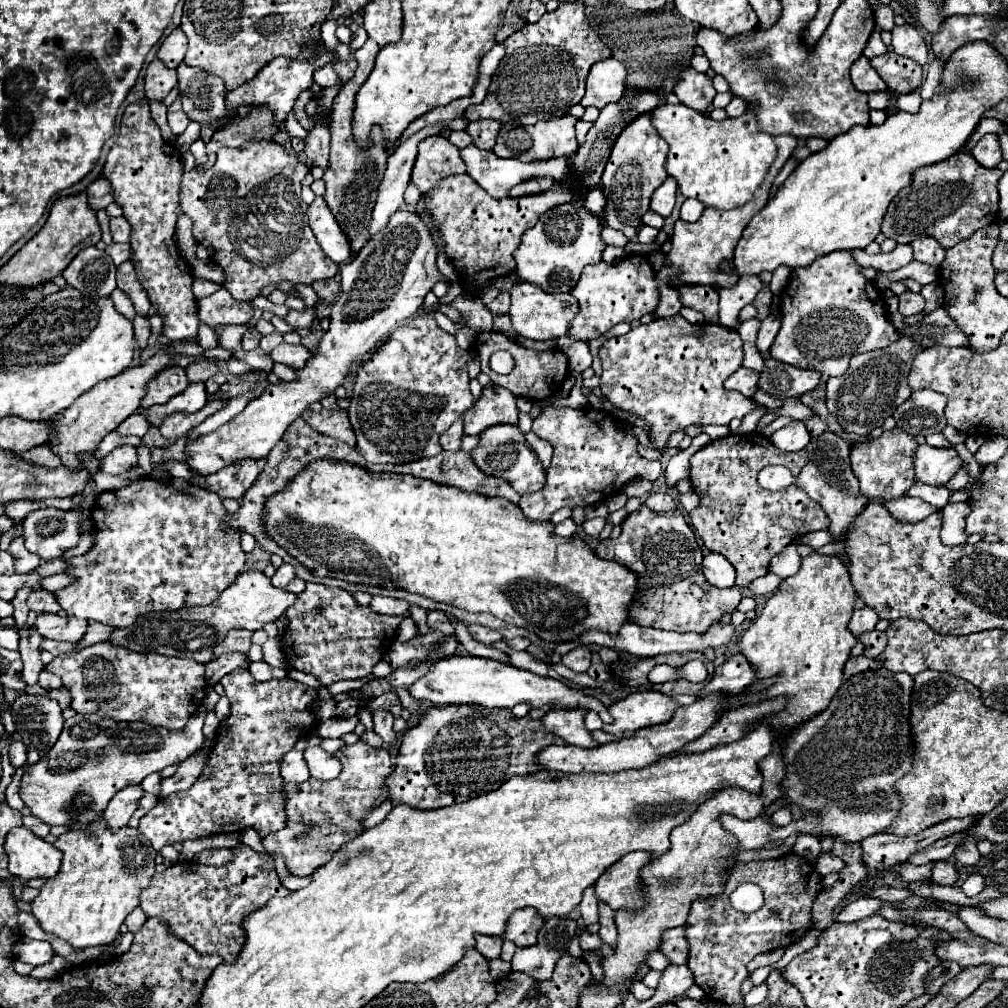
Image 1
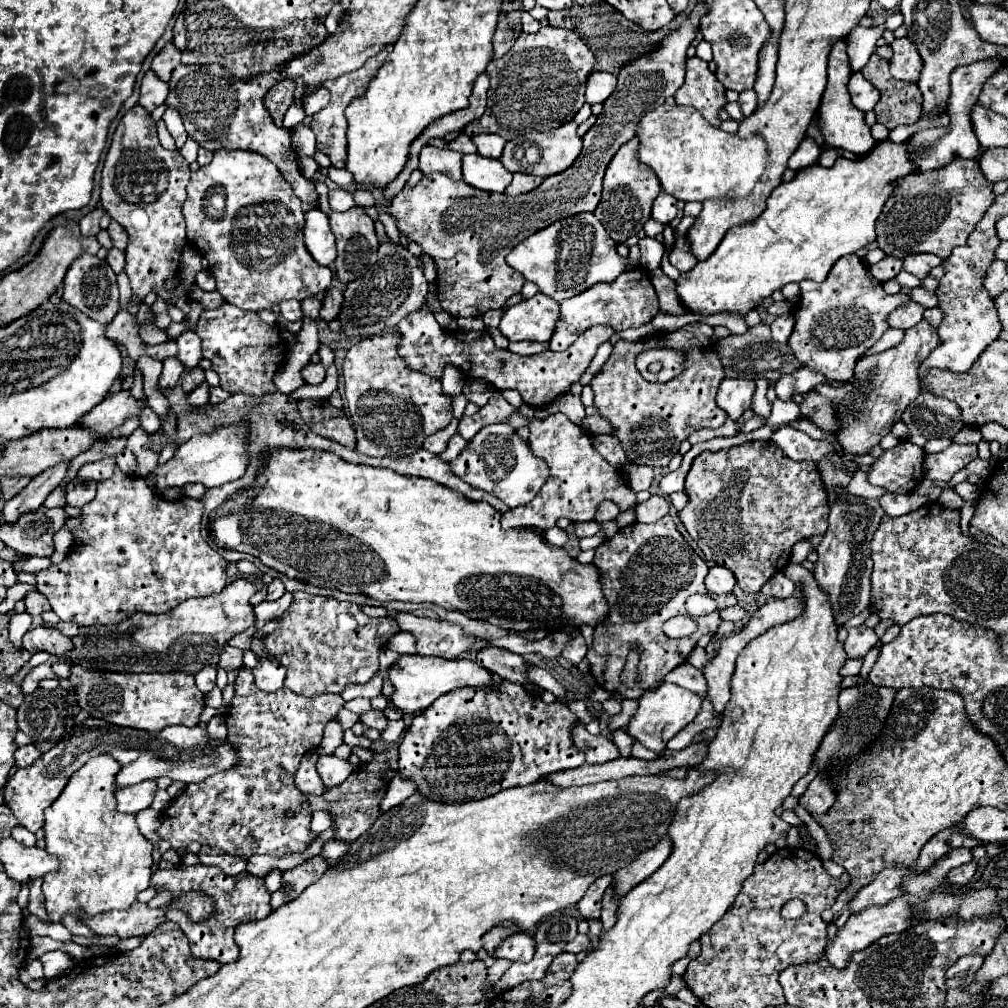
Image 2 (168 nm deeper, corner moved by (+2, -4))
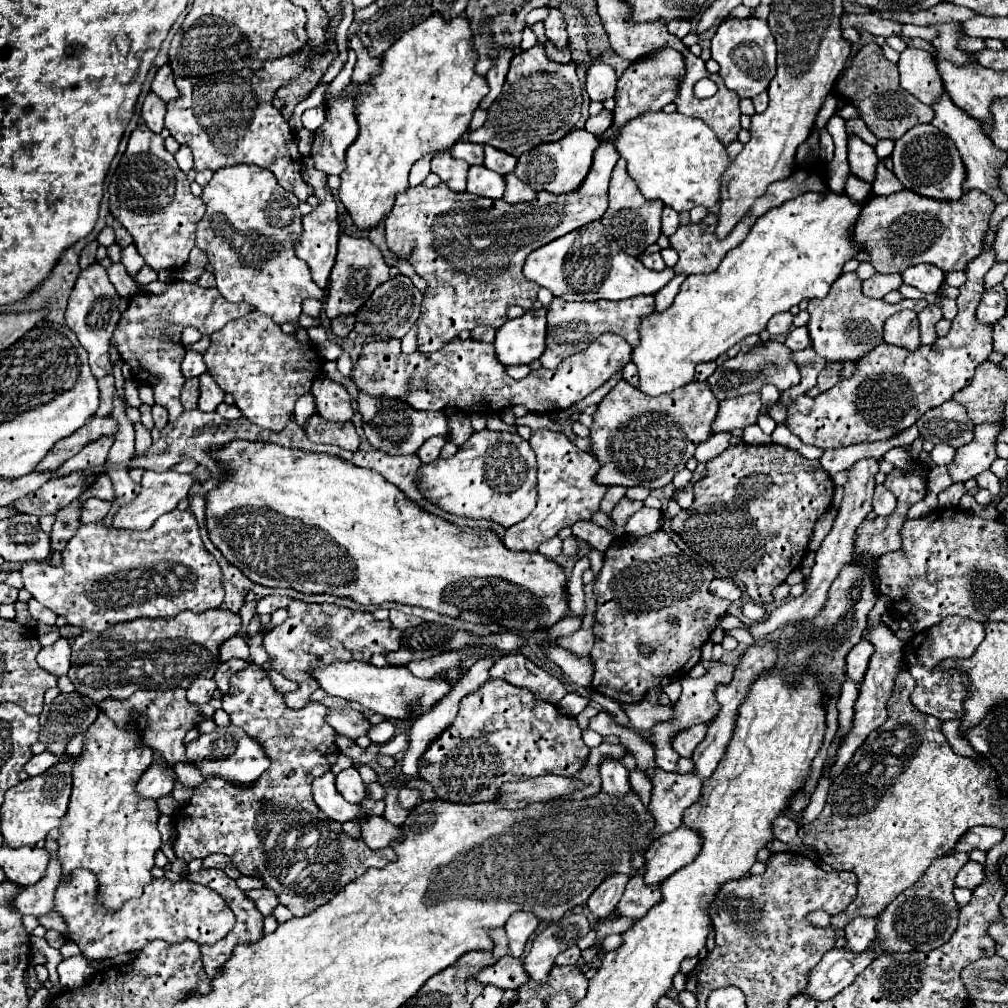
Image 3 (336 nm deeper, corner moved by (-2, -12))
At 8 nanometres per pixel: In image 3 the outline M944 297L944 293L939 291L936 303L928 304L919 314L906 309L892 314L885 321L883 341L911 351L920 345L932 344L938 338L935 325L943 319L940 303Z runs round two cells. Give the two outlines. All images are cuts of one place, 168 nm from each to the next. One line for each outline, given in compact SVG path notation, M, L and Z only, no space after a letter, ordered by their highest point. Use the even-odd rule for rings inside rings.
M939 291L936 303L928 304L928 306L918 314L920 345L929 345L932 344L934 340L937 340L938 335L935 330L935 325L943 319L943 314L940 310L940 303L944 301L944 297L944 293Z
M901 310L887 318L884 325L885 343L915 350L920 346L920 326L918 313L914 310Z

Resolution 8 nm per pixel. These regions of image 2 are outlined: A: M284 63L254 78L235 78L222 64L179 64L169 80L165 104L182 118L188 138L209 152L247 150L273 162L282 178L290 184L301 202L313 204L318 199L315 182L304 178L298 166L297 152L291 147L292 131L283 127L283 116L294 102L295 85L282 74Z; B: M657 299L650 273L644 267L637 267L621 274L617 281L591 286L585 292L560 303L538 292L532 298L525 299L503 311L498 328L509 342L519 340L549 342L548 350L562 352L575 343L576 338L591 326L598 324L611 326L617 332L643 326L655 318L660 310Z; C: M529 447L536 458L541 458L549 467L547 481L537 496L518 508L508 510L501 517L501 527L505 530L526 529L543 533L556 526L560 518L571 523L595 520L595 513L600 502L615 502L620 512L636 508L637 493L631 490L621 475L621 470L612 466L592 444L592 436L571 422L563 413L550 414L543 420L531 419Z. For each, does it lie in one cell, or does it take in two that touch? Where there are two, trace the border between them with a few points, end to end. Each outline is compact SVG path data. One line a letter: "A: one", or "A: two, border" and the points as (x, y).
A: two, border (284, 80), (280, 81), (263, 98), (264, 106), (272, 120), (282, 127)
B: two, border (559, 303), (557, 319), (549, 341)
C: one

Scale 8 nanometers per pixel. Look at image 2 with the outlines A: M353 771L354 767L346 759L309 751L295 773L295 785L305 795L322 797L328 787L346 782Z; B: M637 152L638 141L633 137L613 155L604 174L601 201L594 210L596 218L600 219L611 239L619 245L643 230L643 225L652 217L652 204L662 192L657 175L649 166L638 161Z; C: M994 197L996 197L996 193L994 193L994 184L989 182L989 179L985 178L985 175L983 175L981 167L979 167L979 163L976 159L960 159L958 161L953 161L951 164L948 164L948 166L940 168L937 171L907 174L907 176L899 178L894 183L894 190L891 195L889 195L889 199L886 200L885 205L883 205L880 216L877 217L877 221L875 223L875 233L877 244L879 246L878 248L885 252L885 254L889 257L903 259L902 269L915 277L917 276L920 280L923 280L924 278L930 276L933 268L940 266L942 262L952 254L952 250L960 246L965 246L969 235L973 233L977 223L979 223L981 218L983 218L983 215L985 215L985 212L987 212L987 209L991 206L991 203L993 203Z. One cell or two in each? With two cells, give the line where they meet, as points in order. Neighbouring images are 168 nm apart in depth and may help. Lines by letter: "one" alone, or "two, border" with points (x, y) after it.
A: two, border (320, 755), (315, 764), (316, 770), (322, 781), (328, 786)
B: one
C: two, border (903, 259), (910, 254), (927, 252), (934, 253), (944, 260)

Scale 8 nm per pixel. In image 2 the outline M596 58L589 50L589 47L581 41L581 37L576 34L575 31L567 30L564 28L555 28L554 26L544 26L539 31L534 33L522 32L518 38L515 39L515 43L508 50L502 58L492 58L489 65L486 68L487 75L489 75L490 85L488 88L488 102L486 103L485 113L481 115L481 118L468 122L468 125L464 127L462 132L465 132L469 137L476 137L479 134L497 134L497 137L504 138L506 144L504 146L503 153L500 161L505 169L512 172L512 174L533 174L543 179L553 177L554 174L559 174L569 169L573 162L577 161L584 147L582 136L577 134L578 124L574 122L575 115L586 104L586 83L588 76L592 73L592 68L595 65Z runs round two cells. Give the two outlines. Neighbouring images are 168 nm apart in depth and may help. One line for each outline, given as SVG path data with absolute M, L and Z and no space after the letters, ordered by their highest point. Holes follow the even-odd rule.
M544 26L534 33L522 32L502 58L492 58L486 68L490 85L485 113L481 118L468 122L462 132L469 137L479 134L497 134L511 141L533 131L546 132L574 121L575 115L586 104L586 83L592 73L596 58L575 31L554 26Z
M566 122L564 126L546 132L533 131L511 141L506 141L500 161L512 174L533 174L543 179L569 169L577 161L584 147L582 136L577 134L578 124Z

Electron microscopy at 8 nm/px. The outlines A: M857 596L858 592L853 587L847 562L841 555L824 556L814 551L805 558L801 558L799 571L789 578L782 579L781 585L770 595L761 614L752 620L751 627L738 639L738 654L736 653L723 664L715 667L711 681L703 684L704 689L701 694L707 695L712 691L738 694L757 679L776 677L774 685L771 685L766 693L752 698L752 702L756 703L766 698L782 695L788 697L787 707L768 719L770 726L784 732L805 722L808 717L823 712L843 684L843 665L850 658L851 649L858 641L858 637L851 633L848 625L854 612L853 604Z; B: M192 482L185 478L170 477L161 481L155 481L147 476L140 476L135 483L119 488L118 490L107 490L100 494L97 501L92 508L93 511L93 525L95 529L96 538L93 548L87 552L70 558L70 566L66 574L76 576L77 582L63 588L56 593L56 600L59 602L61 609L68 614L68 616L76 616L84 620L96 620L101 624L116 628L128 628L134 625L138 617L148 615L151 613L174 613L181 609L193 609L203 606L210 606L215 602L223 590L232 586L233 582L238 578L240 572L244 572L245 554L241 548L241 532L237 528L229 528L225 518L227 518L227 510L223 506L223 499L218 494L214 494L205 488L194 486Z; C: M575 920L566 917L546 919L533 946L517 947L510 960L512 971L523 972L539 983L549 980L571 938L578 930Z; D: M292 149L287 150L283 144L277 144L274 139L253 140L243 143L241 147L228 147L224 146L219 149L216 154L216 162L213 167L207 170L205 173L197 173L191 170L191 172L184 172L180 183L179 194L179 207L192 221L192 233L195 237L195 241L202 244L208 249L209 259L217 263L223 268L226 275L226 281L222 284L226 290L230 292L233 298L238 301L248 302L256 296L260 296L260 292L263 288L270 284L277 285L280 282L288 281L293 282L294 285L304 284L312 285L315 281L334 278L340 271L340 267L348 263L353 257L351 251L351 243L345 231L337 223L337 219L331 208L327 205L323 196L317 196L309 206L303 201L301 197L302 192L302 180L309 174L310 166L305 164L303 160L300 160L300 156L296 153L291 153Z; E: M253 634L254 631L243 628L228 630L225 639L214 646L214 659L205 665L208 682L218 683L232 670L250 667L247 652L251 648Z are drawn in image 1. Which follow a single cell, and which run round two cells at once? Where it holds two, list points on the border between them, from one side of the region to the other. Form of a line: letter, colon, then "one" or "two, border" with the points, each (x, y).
A: two, border (740, 651), (754, 668), (758, 678)
B: one
C: one
D: two, border (309, 206), (306, 209), (306, 216), (308, 226), (314, 238), (320, 248), (340, 266)
E: two, border (246, 653), (243, 651), (228, 651), (214, 657)

